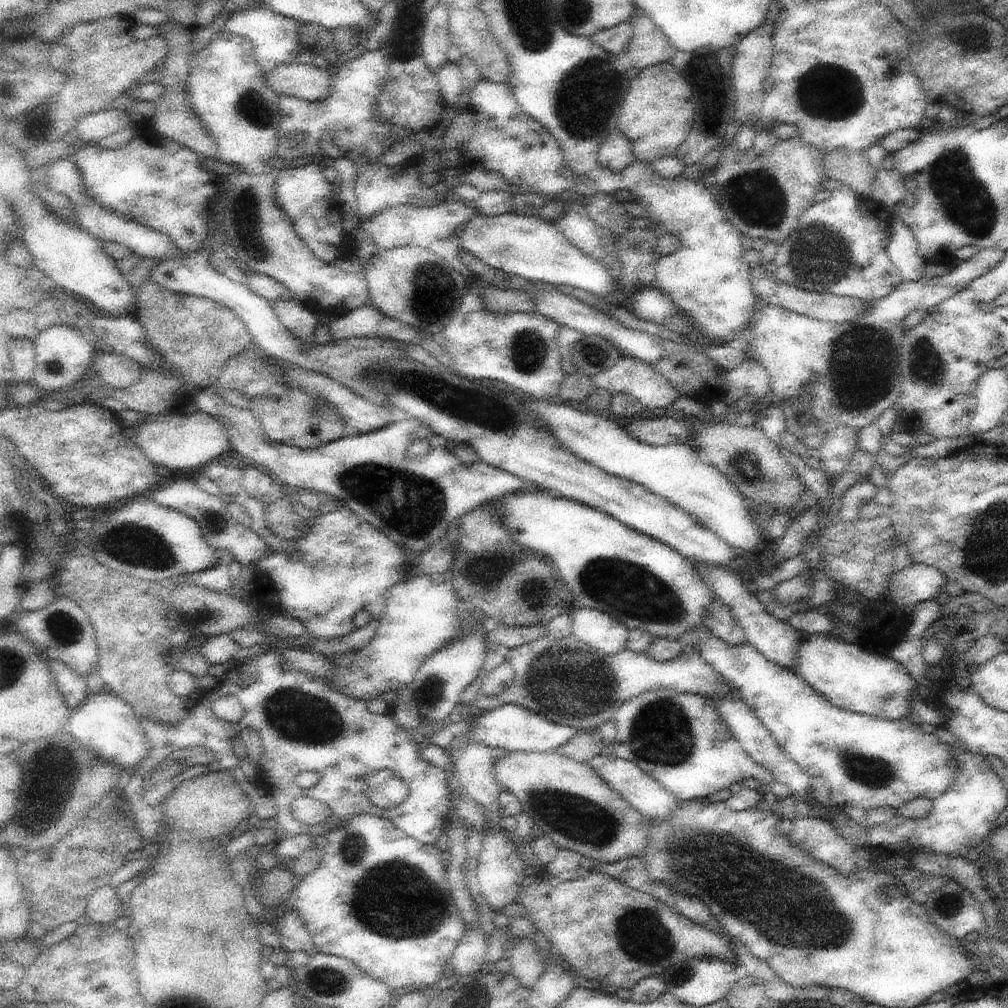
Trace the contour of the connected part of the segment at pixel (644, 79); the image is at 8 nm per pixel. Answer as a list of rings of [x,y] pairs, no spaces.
[[[671,62],[653,65],[631,80],[617,129],[632,144],[636,160],[652,163],[673,156],[685,144],[695,118],[693,91]]]

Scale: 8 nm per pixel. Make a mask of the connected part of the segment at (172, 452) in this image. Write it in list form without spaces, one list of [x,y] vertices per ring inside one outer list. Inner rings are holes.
[[[198,409],[189,416],[174,411],[164,415],[150,415],[146,422],[129,428],[127,433],[156,467],[166,466],[170,470],[202,468],[233,452],[227,429],[223,423],[213,415]]]

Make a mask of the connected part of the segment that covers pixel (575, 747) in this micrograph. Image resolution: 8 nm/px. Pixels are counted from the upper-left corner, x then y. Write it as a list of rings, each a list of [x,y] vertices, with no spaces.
[[[599,730],[580,732],[572,741],[559,748],[559,752],[566,757],[586,763],[609,751],[603,744],[603,737]]]

